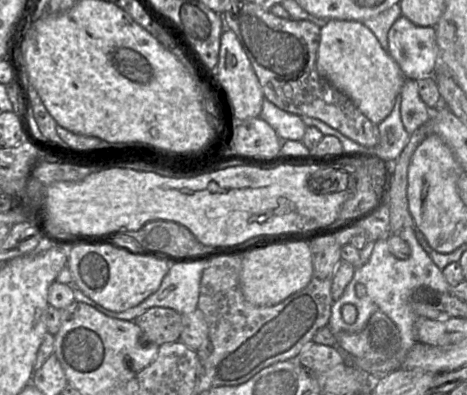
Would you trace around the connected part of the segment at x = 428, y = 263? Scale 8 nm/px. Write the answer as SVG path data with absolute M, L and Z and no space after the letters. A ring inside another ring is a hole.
M404 228L397 234L409 245L411 249L410 257L406 260L397 259L390 252L386 238L375 241L368 262L355 269L354 276L342 296L333 301L328 327L335 337L340 332L358 333L362 331L373 313L381 311L397 326L401 337L401 348L404 349L404 353L408 353L418 342L416 322L419 317L411 307L410 296L412 292L419 287L426 286L442 293L449 293L450 285L447 283L442 270L434 264L419 244L414 228ZM358 283L362 283L366 287L364 297L356 295L355 286ZM346 304L352 304L357 309L357 317L353 323L346 323L342 318L342 307Z

